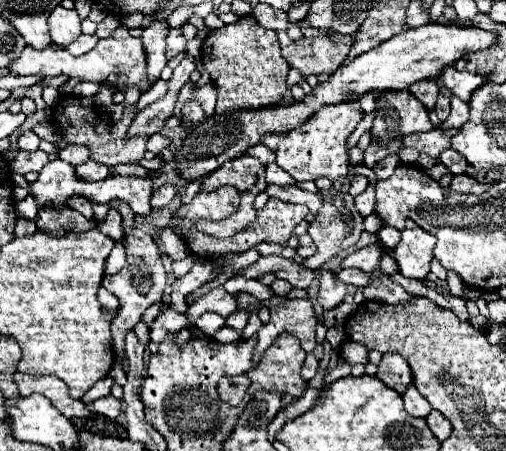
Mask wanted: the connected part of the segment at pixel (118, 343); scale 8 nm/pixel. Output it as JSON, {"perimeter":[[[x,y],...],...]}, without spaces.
{"perimeter":[[[134,228],[130,234],[126,234],[126,252],[128,252],[128,260],[124,268],[118,274],[106,276],[102,282],[102,286],[120,300],[120,310],[116,318],[112,320],[112,342],[114,342],[114,352],[120,360],[126,356],[124,352],[126,332],[140,322],[148,306],[152,306],[156,300],[162,298],[164,288],[166,288],[166,270],[160,260],[160,250],[148,232]]]}

